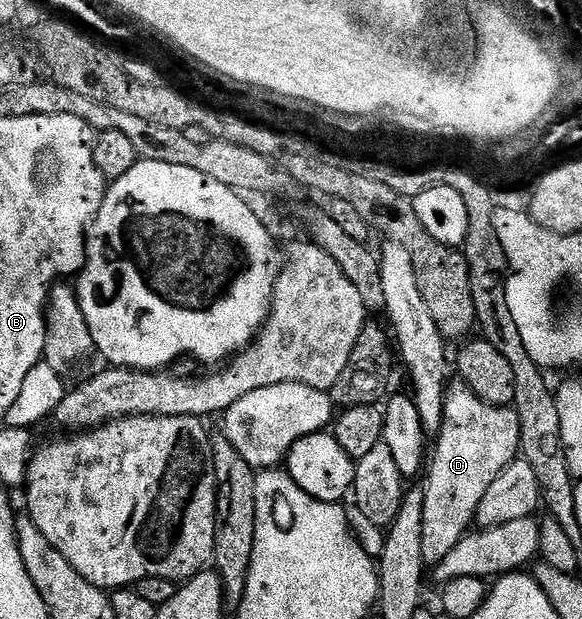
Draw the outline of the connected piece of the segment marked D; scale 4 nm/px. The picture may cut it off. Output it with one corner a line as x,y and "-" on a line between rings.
459,380
445,389
444,423
440,426
440,433
435,435
436,447
432,452
430,450
430,461
426,466
428,483
422,486
425,539
448,537
449,543
455,544
469,533
486,488
490,488
492,481
509,464
517,461
519,434
519,416
515,409
486,404

